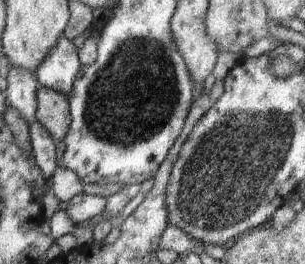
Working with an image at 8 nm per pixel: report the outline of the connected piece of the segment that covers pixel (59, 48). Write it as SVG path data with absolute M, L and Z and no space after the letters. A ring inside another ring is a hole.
M61 35L54 48L49 49L46 57L43 57L34 74L38 78L39 86L68 96L81 65L83 64L78 57L78 48L73 41Z

